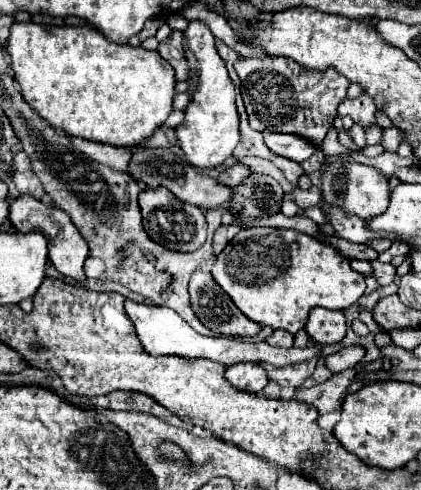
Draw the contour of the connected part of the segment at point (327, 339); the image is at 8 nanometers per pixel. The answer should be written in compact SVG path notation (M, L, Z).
M315 307L309 313L305 331L309 333L309 337L313 341L317 341L321 345L339 343L347 331L345 315L343 315L343 311L331 311L331 309Z

